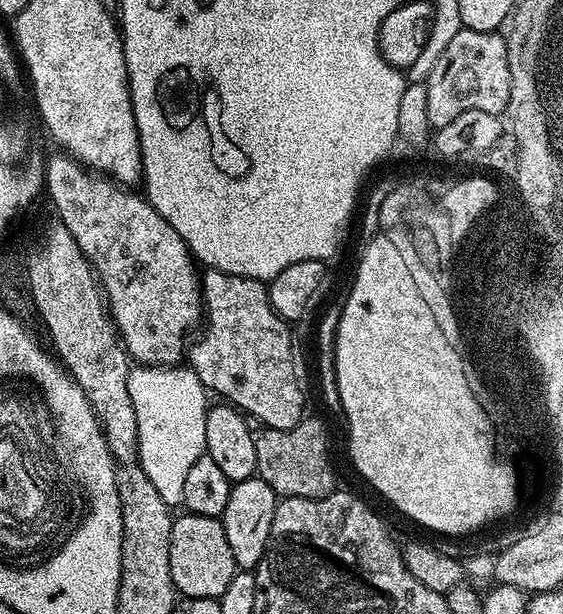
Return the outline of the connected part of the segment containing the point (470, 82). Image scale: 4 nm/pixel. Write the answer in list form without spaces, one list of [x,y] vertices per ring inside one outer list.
[[[457,28],[457,33],[436,57],[426,84],[426,115],[429,126],[450,123],[462,111],[490,111],[503,114],[510,95],[510,63],[506,59],[506,43],[499,32],[487,33]]]

